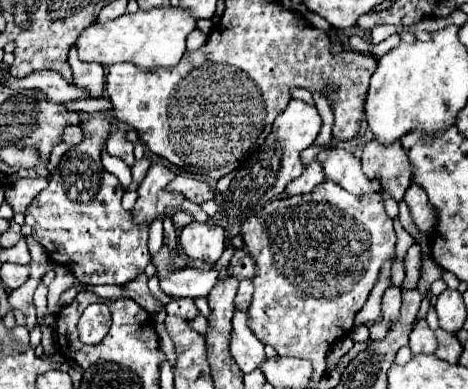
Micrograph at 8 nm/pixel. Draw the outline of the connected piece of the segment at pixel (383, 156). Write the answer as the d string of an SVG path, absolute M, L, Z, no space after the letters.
M372 140L364 146L362 172L370 180L378 180L382 184L382 190L396 202L404 198L404 192L412 184L410 170L412 168L408 168L408 158L404 156L400 142L384 148Z

